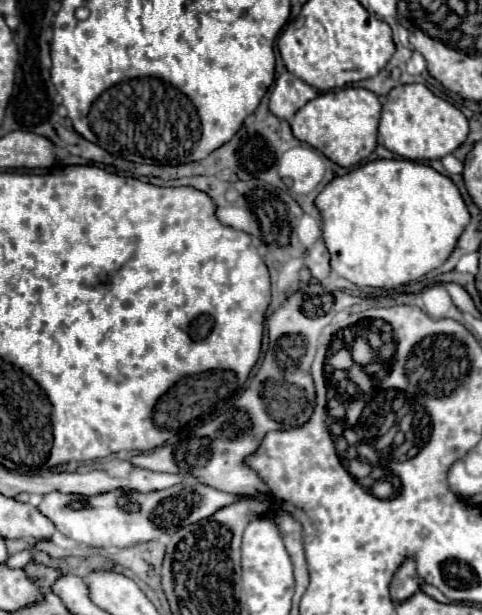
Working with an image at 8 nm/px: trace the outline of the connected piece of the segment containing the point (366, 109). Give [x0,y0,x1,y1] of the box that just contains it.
[290,87,382,167]

